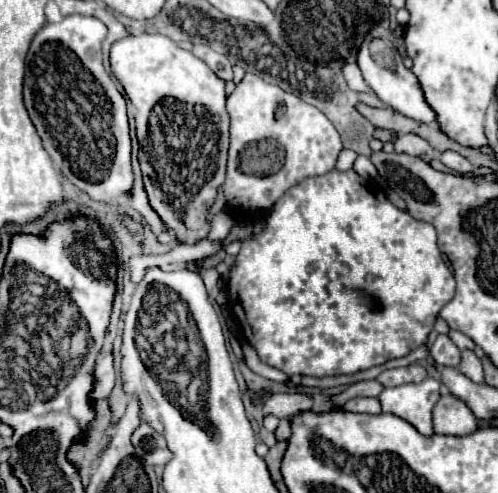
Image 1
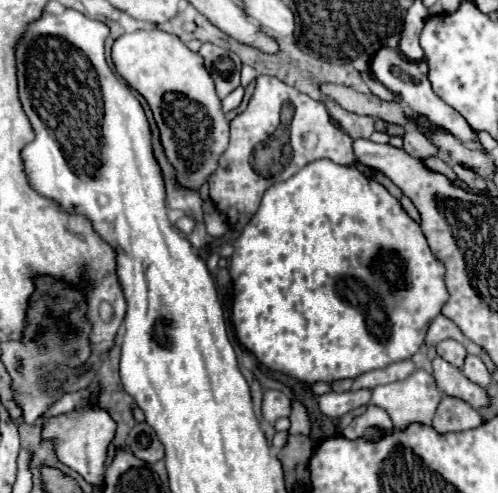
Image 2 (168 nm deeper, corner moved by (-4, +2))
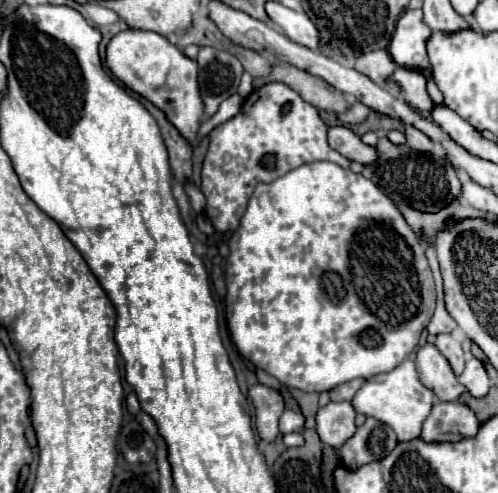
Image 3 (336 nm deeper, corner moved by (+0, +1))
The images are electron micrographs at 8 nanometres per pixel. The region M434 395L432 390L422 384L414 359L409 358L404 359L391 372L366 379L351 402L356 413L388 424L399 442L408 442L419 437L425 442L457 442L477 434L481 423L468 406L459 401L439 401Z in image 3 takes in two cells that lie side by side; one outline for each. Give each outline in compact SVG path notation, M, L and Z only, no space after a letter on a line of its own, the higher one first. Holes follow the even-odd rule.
M409 358L404 359L404 362L391 372L366 379L365 384L356 392L351 402L356 413L377 418L380 422L388 424L396 433L399 442L408 442L420 437L422 424L436 402L434 395L432 390L422 384L414 359Z
M439 401L424 420L420 437L425 442L457 442L475 436L481 423L476 414L459 401Z

